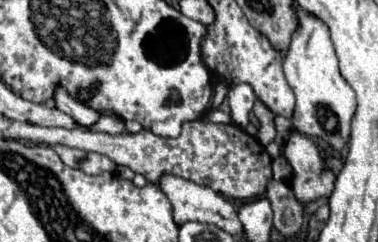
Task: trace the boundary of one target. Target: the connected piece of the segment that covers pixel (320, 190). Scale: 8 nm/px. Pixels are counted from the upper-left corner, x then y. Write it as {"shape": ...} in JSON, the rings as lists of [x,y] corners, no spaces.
{"shape":[[[290,132],[284,144],[284,158],[292,168],[288,178],[300,204],[310,204],[318,198],[330,198],[334,190],[334,172],[324,164],[316,144],[300,132]]]}

